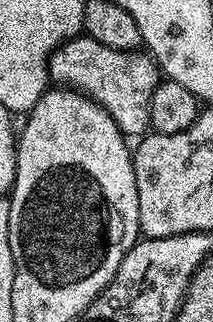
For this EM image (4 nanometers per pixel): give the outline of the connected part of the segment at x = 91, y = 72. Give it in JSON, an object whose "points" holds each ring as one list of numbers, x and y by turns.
{"points":[[88,36,65,42,49,57,49,77,58,87,75,90,98,102,126,136,141,136,150,129,151,96,163,80,157,63,148,53,107,48,107,44,99,44,99,40]]}

